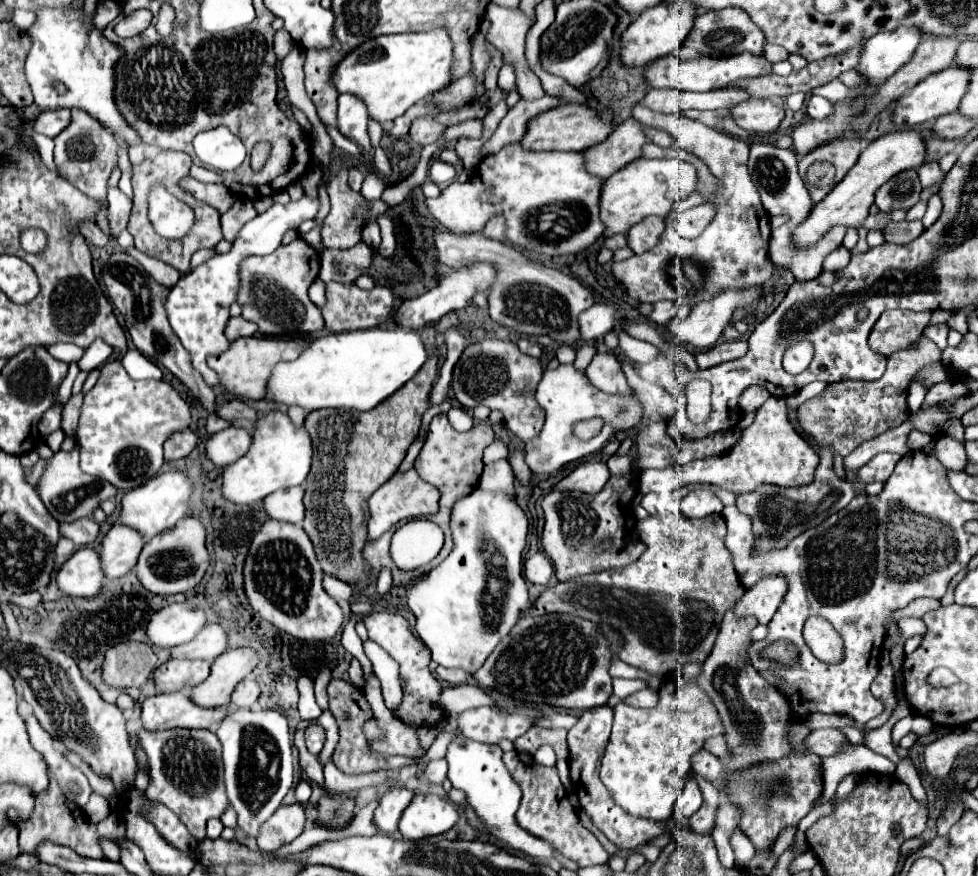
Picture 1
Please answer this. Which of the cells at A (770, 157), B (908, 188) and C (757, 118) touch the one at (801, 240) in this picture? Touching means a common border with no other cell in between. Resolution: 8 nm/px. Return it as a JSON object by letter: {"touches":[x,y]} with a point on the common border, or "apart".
{"A":{"touches":[804,217]},"B":{"touches":[889,179]},"C":"apart"}

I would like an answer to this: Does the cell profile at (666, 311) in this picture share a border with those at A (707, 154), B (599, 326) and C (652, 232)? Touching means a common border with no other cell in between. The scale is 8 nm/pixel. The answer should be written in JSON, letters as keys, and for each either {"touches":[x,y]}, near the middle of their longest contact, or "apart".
{"A":{"touches":[666,299]},"B":"apart","C":"apart"}

